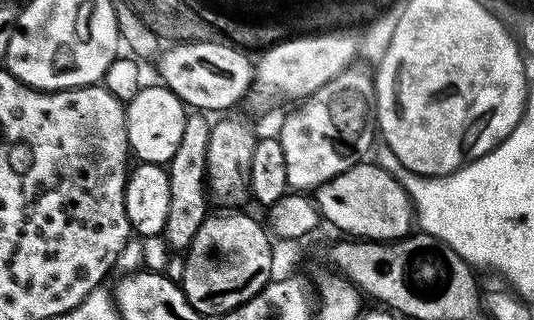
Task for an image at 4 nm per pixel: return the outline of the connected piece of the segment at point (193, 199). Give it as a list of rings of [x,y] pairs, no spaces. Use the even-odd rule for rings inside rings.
[[[203,114],[188,115],[185,122],[185,134],[181,134],[181,143],[177,146],[177,154],[173,154],[171,163],[166,165],[169,178],[169,218],[165,218],[162,239],[167,239],[171,250],[185,250],[193,242],[197,230],[201,230],[201,222],[209,215],[209,197],[205,187],[207,183],[207,151],[209,150],[209,134],[212,121]]]

